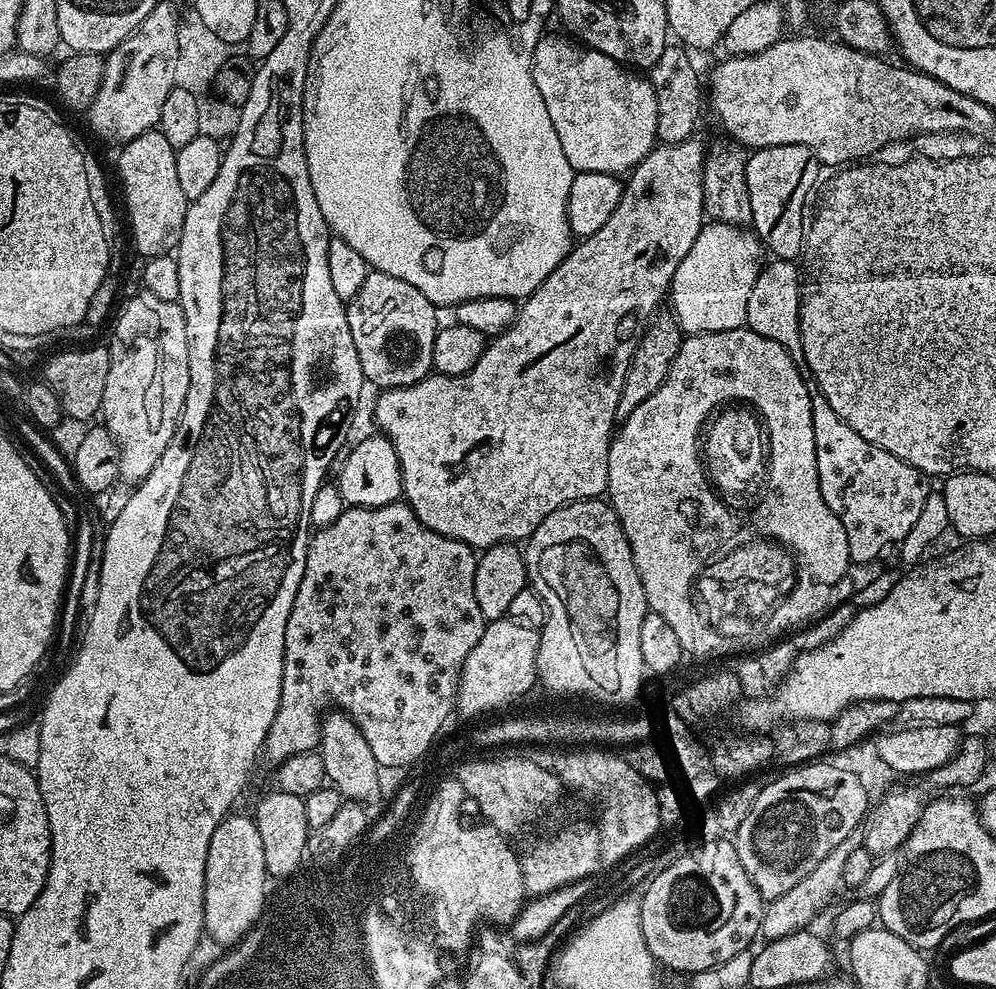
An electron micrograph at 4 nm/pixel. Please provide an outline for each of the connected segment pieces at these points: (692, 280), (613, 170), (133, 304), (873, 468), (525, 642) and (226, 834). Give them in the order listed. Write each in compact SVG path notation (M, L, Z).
M705 223L698 238L694 238L694 246L690 246L690 254L686 258L682 258L672 279L670 312L676 317L676 323L680 325L681 332L685 334L721 332L747 325L746 302L750 302L750 290L754 290L754 282L762 267L760 252L762 253L762 245L755 231L734 224Z
M545 34L540 37L538 46L534 46L532 77L534 78L534 86L538 86L538 94L542 94L542 102L546 102L546 111L550 113L550 122L554 122L554 130L558 130L558 142L562 142L562 154L566 154L566 162L570 162L570 166L576 172L601 172L611 176L631 173L632 169L636 165L641 164L648 157L649 152L657 147L658 144L656 139L656 131L658 130L658 102L654 98L651 79L647 75L633 70L631 67L619 64L614 58L610 58L598 50L589 48L579 42L573 42L567 35L559 35L551 36L551 34Z
M143 290L137 292L137 296L132 296L125 302L124 309L121 310L120 317L117 318L116 325L112 328L112 344L110 343L108 348L110 374L106 378L106 391L102 393L102 406L100 407L102 417L104 416L102 424L108 429L109 434L113 436L120 448L119 479L132 486L139 484L141 480L145 480L150 474L150 470L154 470L154 466L158 466L158 458L162 458L162 454L166 454L166 446L170 446L170 438L174 438L186 402L186 390L190 386L190 354L188 353L188 339L186 338L186 318L179 303L162 302L162 298L154 298L154 294Z
M815 382L809 383L810 406L814 418L814 454L818 458L818 486L822 490L822 498L826 498L826 506L834 510L834 518L842 522L842 530L846 530L846 542L850 542L850 558L852 564L868 564L876 560L888 547L899 545L900 541L910 534L910 526L922 514L922 505L928 497L928 477L919 472L913 464L900 460L885 448L874 446L858 434L834 410L830 410L830 402L822 394Z
M506 618L487 621L482 638L478 638L478 646L470 650L460 671L460 684L456 688L455 702L458 712L464 716L472 716L471 718L496 714L504 710L499 708L514 703L532 687L535 689L538 684L536 659L539 645L539 632L518 626Z
M229 814L214 830L214 838L210 838L210 850L206 854L206 870L204 871L204 931L216 944L235 946L264 916L264 895L268 892L270 877L266 870L266 854L262 851L262 838L258 835L258 826L251 815L236 816Z

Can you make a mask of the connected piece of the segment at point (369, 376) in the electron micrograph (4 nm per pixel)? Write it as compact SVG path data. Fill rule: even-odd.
M372 270L366 282L362 282L362 290L347 301L346 307L350 334L354 338L354 350L358 350L364 379L376 382L381 390L387 390L414 386L433 371L438 308L428 301L422 290L414 290L414 286L402 282L402 278Z

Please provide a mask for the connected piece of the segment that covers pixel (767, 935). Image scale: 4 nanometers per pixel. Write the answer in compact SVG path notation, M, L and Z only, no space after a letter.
M860 825L854 830L850 830L842 841L820 862L810 874L802 878L798 885L793 889L788 890L782 897L774 899L767 903L764 909L762 922L760 923L760 933L763 939L777 940L780 937L785 937L786 934L801 931L809 924L818 914L826 902L831 898L837 886L841 885L841 872L843 866L846 866L846 861L850 858L850 854L864 846L864 827Z

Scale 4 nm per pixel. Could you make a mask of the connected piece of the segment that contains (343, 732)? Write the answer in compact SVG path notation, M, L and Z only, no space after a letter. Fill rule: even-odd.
M339 710L325 711L320 722L320 743L318 751L322 758L325 777L331 787L340 791L341 797L348 802L369 802L380 792L380 763L374 758L374 750L370 750L370 742L362 734L347 712Z

